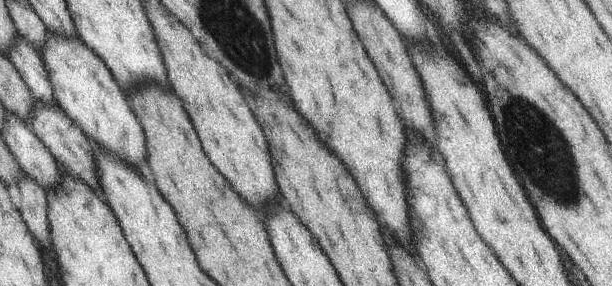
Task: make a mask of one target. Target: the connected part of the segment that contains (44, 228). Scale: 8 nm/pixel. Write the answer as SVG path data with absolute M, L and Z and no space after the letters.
M25 173L16 184L19 197L21 197L18 210L26 226L37 241L39 248L50 247L50 228L47 221L48 201L44 187Z

